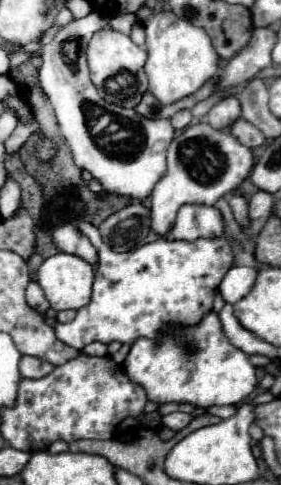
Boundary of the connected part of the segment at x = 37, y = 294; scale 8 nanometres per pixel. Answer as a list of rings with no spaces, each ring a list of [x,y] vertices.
[[[29,281],[29,285],[27,285],[27,303],[35,311],[39,311],[41,315],[45,315],[45,311],[49,309],[49,303],[47,303],[47,299],[43,295],[43,289],[37,285],[37,281]]]

